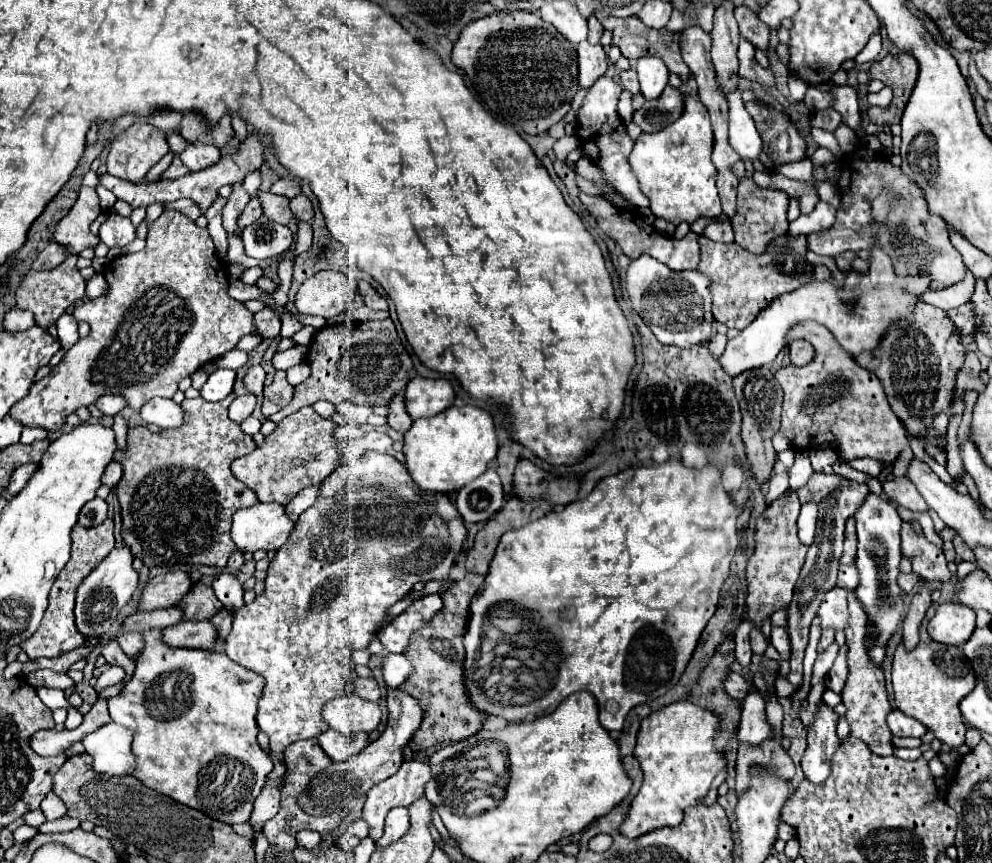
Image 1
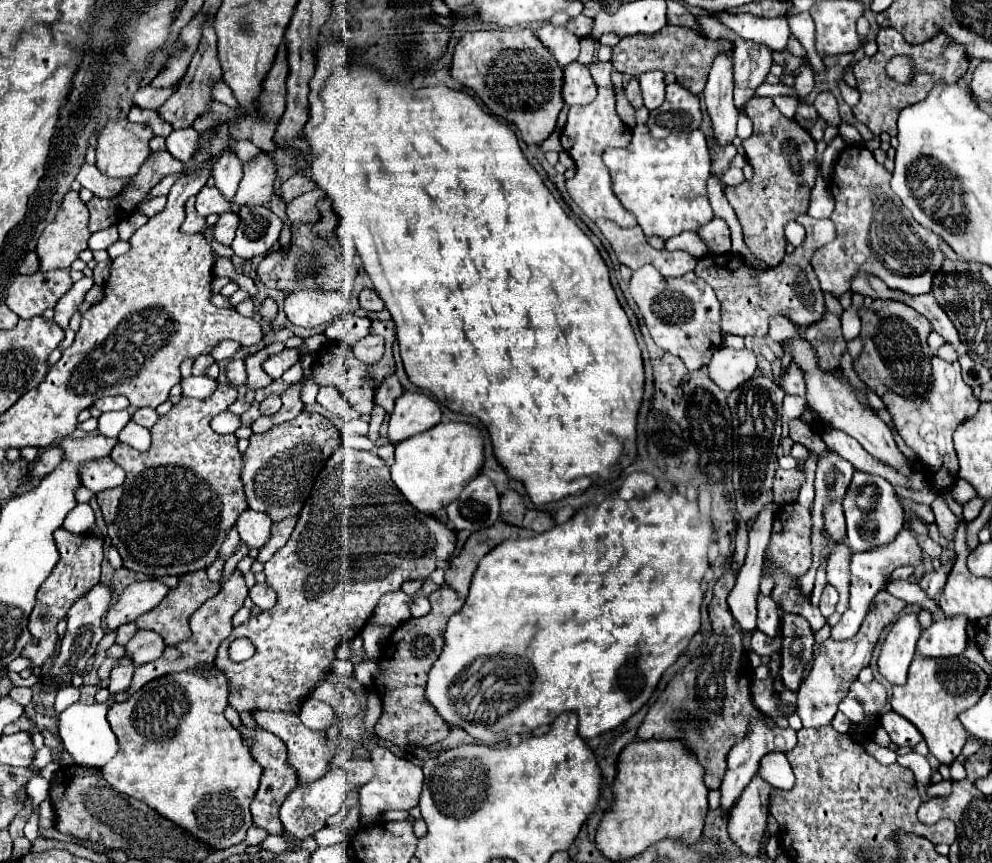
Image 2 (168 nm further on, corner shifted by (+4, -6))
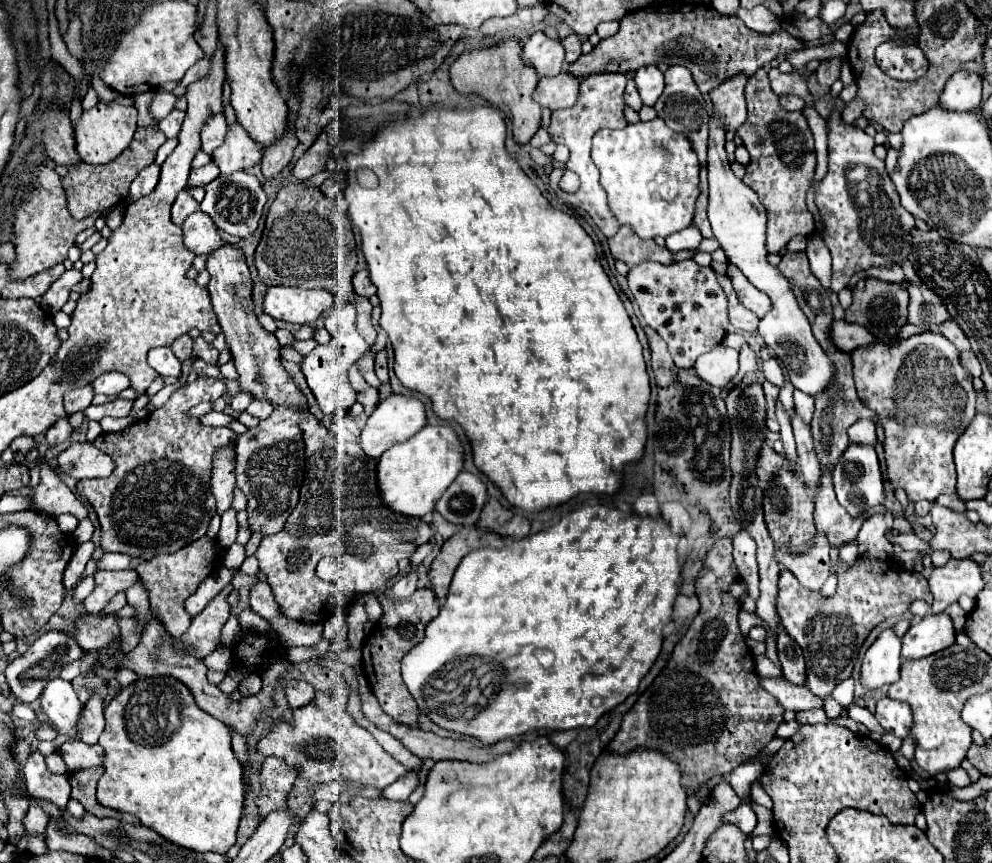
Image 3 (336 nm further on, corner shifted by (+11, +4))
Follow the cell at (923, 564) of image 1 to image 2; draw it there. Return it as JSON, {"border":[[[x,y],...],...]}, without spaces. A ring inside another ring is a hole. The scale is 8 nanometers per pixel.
{"border":[[[903,528],[895,542],[883,548],[875,548],[869,552],[859,552],[851,556],[851,600],[849,600],[849,610],[841,616],[841,622],[831,630],[831,640],[849,640],[849,636],[855,636],[855,632],[859,632],[859,626],[867,614],[869,602],[875,598],[875,594],[881,590],[883,580],[889,578],[889,574],[899,568],[899,566],[913,566],[919,568],[923,564],[923,550],[919,546],[919,542],[915,540],[913,532],[909,528]]]}

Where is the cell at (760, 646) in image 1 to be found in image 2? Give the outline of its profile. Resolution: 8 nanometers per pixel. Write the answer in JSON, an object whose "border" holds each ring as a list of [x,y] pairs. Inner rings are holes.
{"border":[[[755,630],[753,636],[751,636],[751,650],[753,650],[755,654],[759,654],[759,656],[769,658],[769,656],[773,656],[775,652],[779,652],[779,646],[777,646],[775,640],[771,640],[771,638],[765,636],[763,632]]]}

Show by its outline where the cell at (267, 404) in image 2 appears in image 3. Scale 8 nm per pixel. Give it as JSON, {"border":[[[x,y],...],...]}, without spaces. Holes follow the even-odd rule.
{"border":[[[252,402],[250,406],[248,406],[248,412],[252,414],[252,416],[256,416],[256,418],[260,418],[260,420],[264,420],[266,416],[270,416],[272,414],[272,410],[274,410],[274,406],[268,402]]]}

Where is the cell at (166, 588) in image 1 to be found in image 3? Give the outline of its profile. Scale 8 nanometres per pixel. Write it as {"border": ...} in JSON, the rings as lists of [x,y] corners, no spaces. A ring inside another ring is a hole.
{"border":[[[96,570],[94,574],[94,582],[96,588],[94,592],[84,600],[84,608],[88,612],[100,612],[110,598],[120,592],[126,590],[128,586],[132,586],[138,580],[136,570]]]}

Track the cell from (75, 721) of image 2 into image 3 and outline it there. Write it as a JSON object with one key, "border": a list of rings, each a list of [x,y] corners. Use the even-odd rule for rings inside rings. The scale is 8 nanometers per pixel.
{"border":[[[54,678],[42,690],[40,706],[58,728],[58,738],[53,741],[41,741],[38,744],[39,752],[46,757],[57,747],[62,746],[64,742],[80,738],[82,704],[70,682],[62,680],[62,678]]]}

